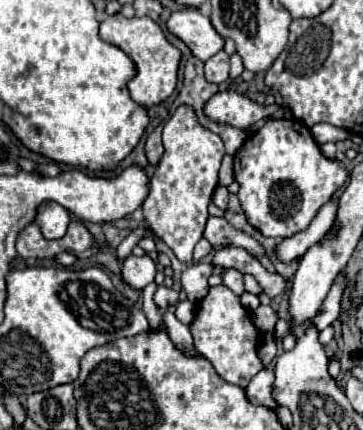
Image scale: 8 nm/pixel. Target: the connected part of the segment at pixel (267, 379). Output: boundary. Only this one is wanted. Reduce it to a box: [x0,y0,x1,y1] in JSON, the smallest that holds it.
[245,367,279,409]

